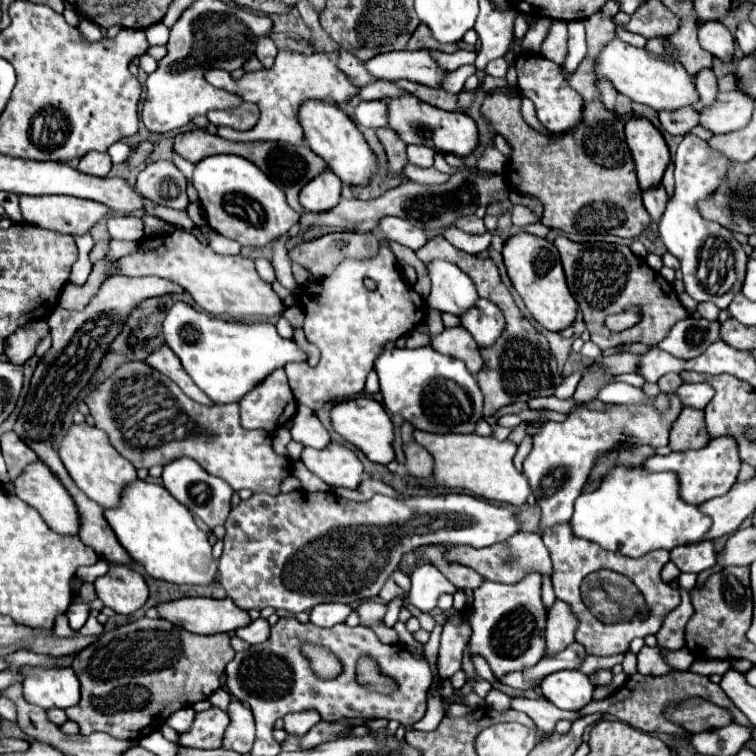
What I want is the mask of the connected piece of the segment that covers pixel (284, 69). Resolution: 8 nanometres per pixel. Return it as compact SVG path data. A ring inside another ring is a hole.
M279 51L275 65L271 69L261 69L255 73L245 73L241 79L233 79L223 69L205 71L205 79L219 89L225 89L240 96L245 102L252 102L259 107L261 119L249 131L235 131L229 127L217 127L217 135L229 141L285 141L285 143L303 143L303 129L297 121L297 109L307 99L321 99L331 103L349 101L357 95L357 89L351 81L335 67L337 51L333 53L315 53L301 55L291 51Z

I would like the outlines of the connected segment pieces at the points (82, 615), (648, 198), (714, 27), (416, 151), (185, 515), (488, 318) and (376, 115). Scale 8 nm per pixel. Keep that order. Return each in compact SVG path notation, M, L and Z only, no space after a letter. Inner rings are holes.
M77 601L71 603L71 607L67 609L67 617L69 617L71 629L79 631L79 629L85 625L85 621L87 621L89 611L91 611L91 607L89 607L87 603L77 603Z
M663 187L643 193L643 207L647 209L647 213L651 215L653 221L661 219L663 211L665 211L665 205L667 205L667 193L665 193Z
M707 21L699 27L699 43L721 61L733 59L733 35L727 31L727 27L719 21Z
M409 145L407 157L409 157L409 163L413 163L417 167L433 167L435 151L425 147L425 145Z
M135 479L121 493L119 507L103 509L119 543L133 561L155 577L177 585L209 585L217 575L207 533L201 531L187 507L183 507L163 485Z
M477 299L471 309L459 315L461 325L473 335L479 347L489 347L503 331L503 313L487 299Z
M361 101L355 109L353 121L363 127L371 127L371 129L385 127L387 125L387 107L383 107L383 101Z

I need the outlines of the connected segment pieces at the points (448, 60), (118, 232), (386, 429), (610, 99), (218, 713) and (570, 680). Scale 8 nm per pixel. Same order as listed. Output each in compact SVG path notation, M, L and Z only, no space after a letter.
M431 51L431 55L435 55L439 59L439 63L443 63L443 67L447 67L447 71L453 71L461 65L473 65L475 57L477 57L473 51L455 51L451 55L441 53L441 51Z
M121 215L121 217L111 217L107 221L109 225L109 235L111 239L121 239L121 241L139 241L145 237L143 231L143 219L135 215Z
M355 397L355 399L345 399L333 405L331 409L331 425L333 429L355 449L359 449L369 461L373 463L383 463L387 465L389 461L395 459L393 453L393 437L395 437L395 427L383 409L381 403L377 403L371 397Z
M597 81L597 87L601 89L601 99L603 99L603 103L607 103L607 107L615 107L615 97L617 97L617 91L609 85L609 83L599 83Z
M211 707L195 715L195 727L191 727L189 735L181 735L179 743L195 749L219 749L227 725L229 715L219 707Z
M581 671L551 673L541 681L543 697L565 711L579 711L593 699L595 687Z

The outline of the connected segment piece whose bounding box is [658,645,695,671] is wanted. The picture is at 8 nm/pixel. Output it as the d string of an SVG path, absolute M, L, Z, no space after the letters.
M658 645L658 647L661 649L665 661L675 670L688 670L695 660L693 655L691 655L685 647L677 651L669 651L660 645Z

